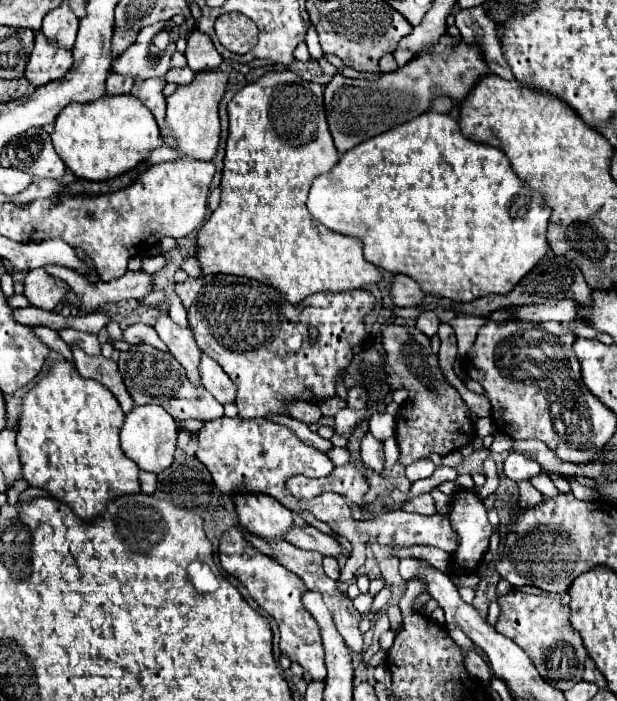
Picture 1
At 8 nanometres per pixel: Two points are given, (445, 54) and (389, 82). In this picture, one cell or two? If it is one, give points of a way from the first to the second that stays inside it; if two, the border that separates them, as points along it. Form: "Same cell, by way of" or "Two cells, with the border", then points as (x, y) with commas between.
Same cell, by way of (416, 67)

